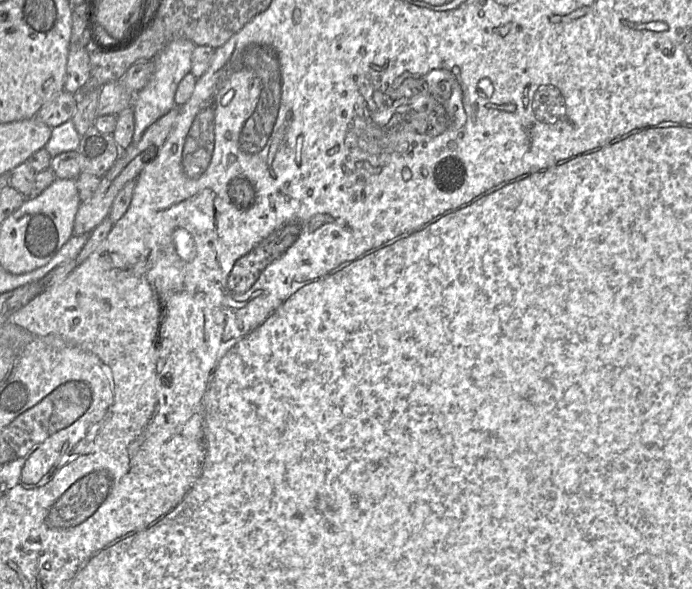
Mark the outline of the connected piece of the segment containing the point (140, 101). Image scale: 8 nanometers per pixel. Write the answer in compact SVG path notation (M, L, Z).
M187 39L170 42L153 58L154 71L148 83L134 94L132 109L134 113L134 134L132 144L140 141L145 130L175 107L176 89L186 74L191 72L191 56L196 45Z

